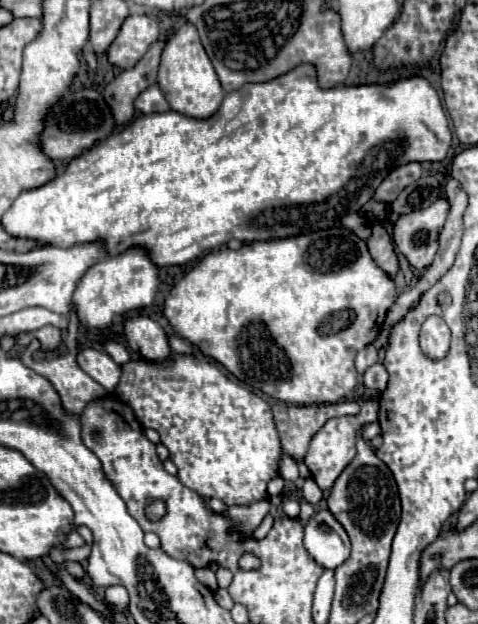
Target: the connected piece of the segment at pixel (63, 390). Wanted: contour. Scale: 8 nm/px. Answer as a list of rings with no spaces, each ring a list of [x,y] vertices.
[[[73,353],[35,361],[33,369],[53,383],[61,395],[63,407],[71,413],[81,413],[93,399],[103,399],[109,395],[105,387],[101,387],[83,369],[79,369]]]

